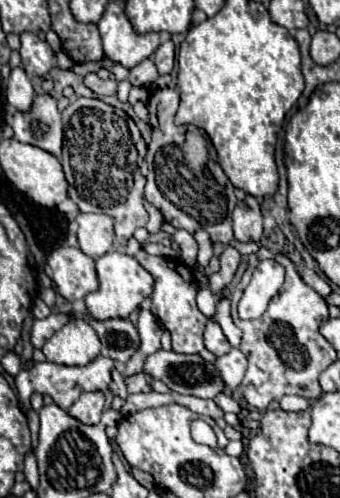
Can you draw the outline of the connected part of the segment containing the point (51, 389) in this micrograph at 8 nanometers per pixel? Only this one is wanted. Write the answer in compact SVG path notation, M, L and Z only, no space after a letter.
M96 357L92 363L84 365L84 367L68 367L68 365L58 365L58 363L50 363L48 367L46 363L36 363L32 369L22 369L16 377L16 391L22 409L30 409L30 397L34 391L38 393L46 393L54 399L54 403L68 411L72 407L72 403L80 397L80 393L84 391L108 391L108 385L112 381L110 373L114 369L114 361L110 357Z

